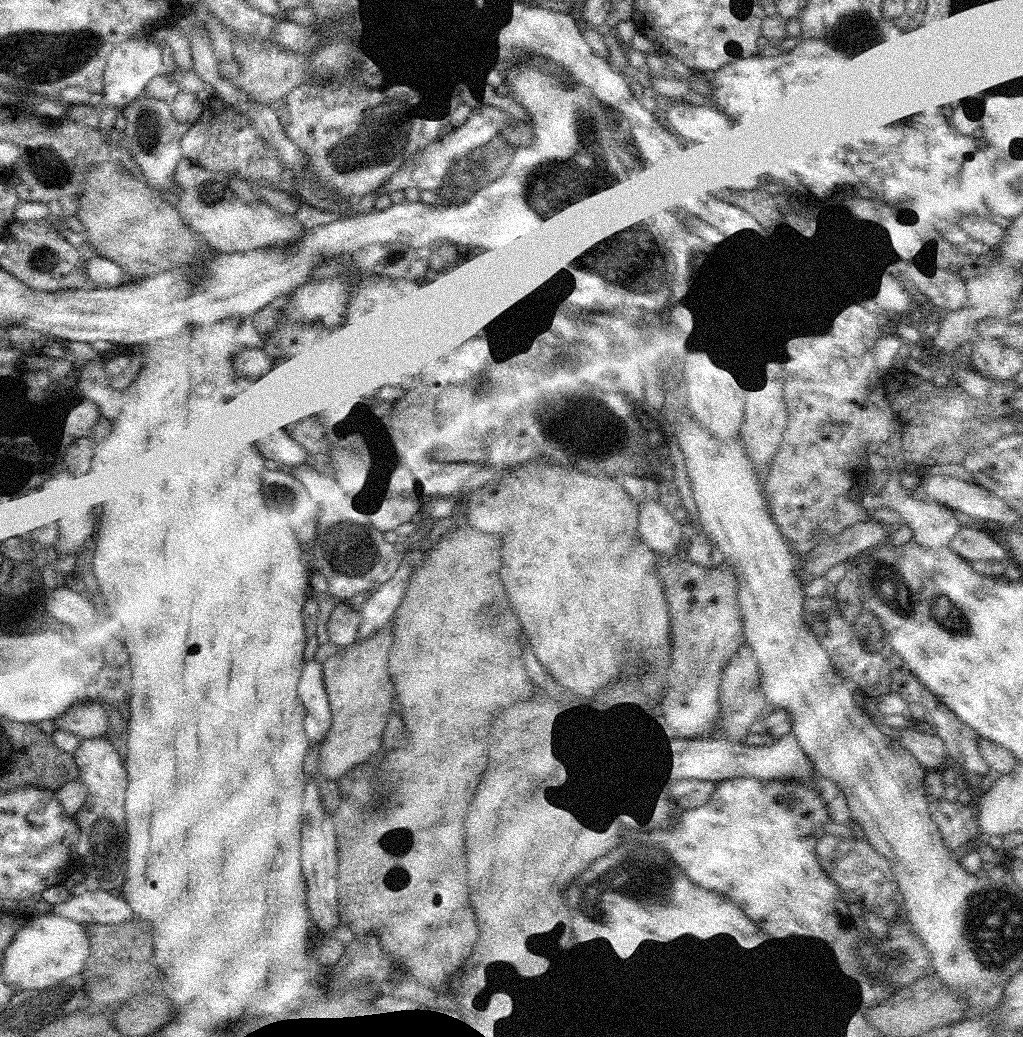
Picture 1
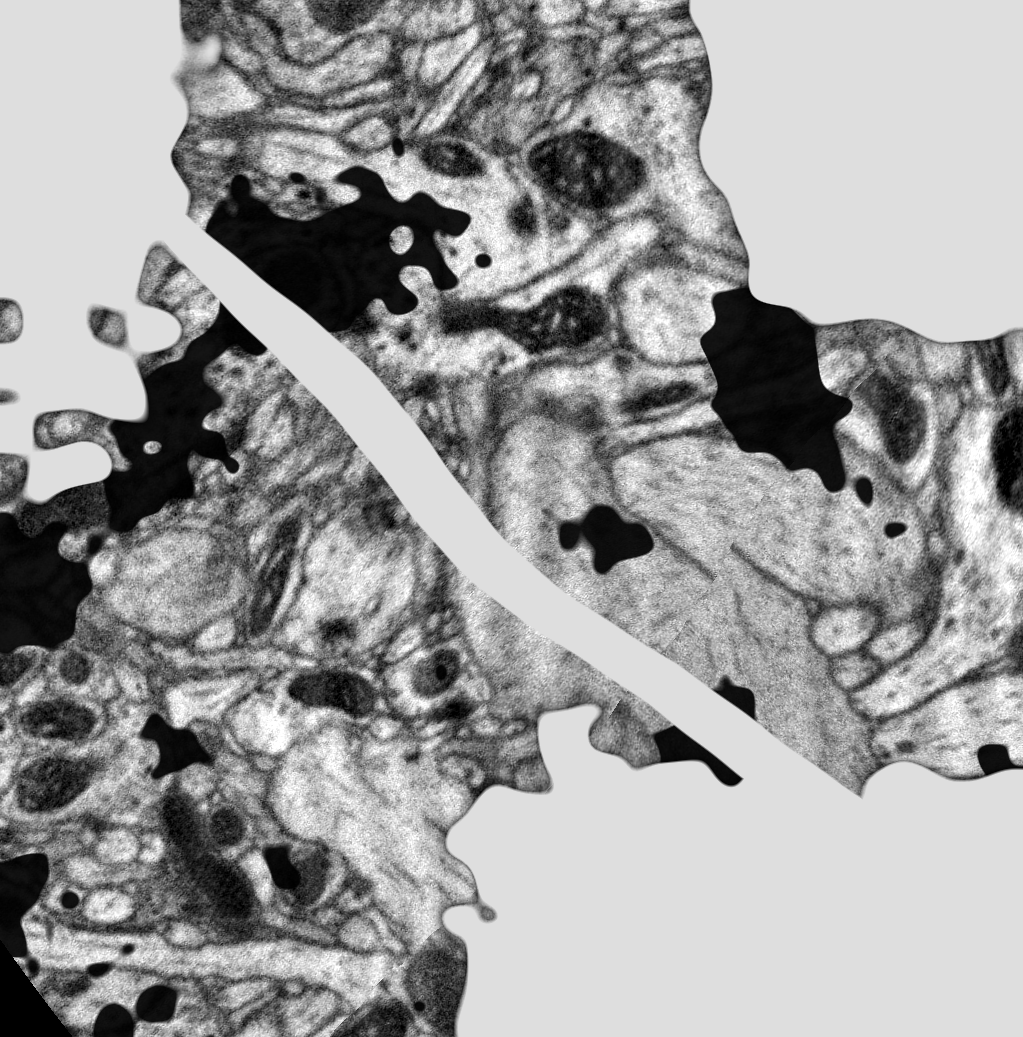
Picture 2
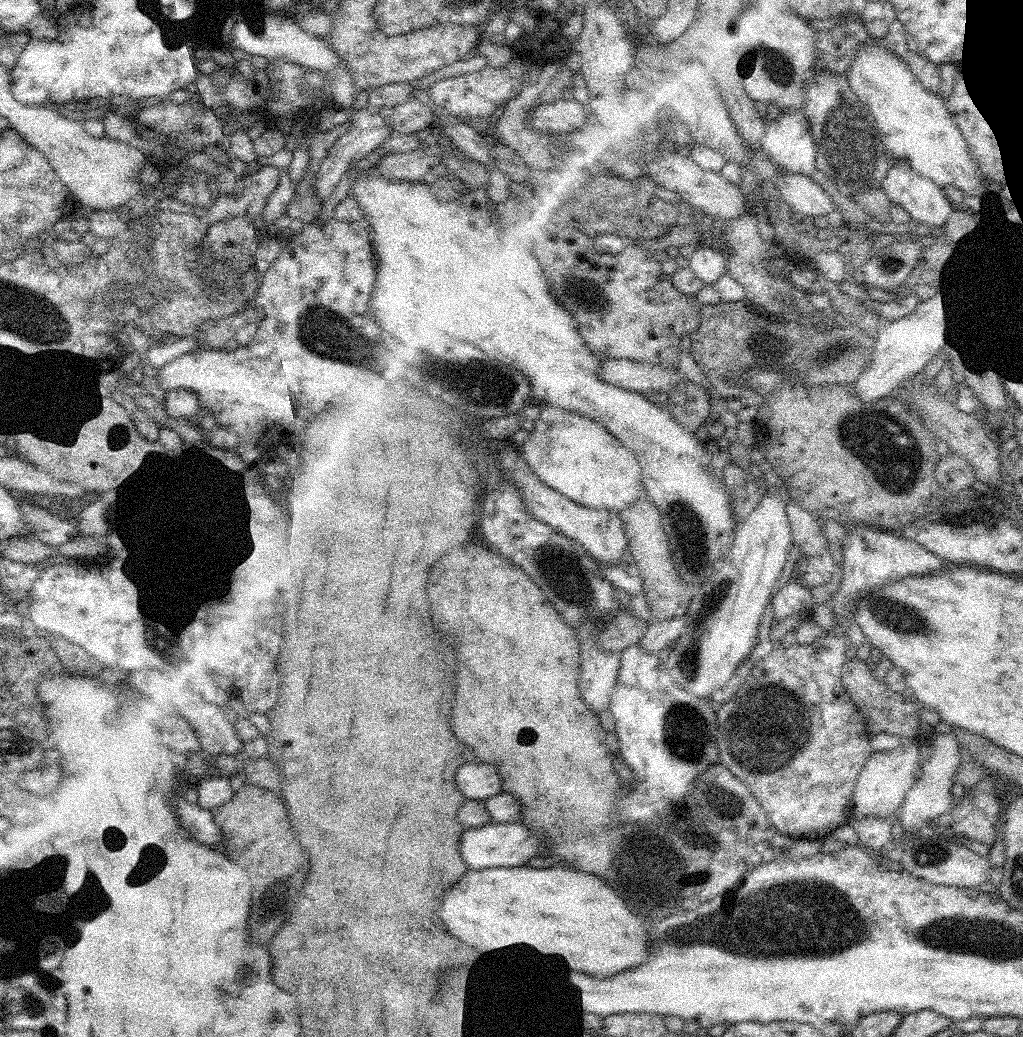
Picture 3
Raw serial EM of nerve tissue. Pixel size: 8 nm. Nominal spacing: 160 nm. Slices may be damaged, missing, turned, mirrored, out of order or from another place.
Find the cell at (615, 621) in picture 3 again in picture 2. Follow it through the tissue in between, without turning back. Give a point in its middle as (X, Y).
(900, 348)

